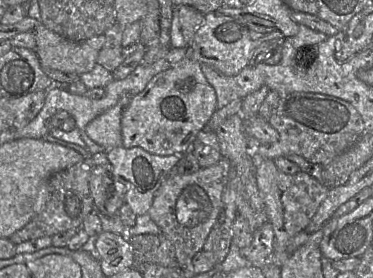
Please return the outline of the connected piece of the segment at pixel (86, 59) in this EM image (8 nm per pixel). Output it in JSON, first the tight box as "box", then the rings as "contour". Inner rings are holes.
{"box":[34,23,105,75],"contour":[[[42,23],[34,30],[36,53],[44,69],[54,69],[66,74],[81,75],[90,72],[97,64],[105,36],[98,35],[73,42],[46,28]]]}

